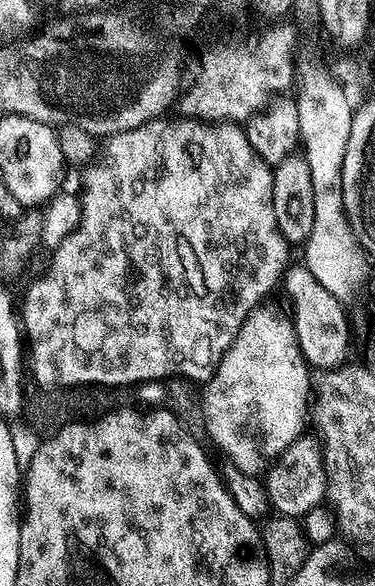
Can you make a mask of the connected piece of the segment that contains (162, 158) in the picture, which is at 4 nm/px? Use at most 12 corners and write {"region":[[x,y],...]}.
{"region":[[295,103],[107,137],[24,296],[49,386],[202,428],[283,277]]}

